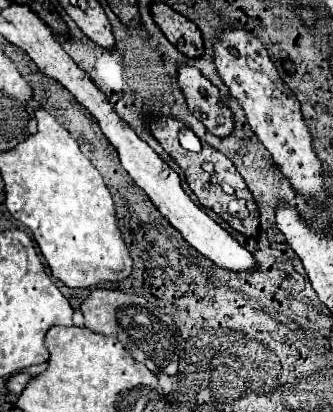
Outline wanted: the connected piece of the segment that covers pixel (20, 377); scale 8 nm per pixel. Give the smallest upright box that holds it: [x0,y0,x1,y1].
[8,373,32,395]

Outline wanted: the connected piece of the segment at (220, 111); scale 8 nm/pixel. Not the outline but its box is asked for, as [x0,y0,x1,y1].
[178,67,234,137]

